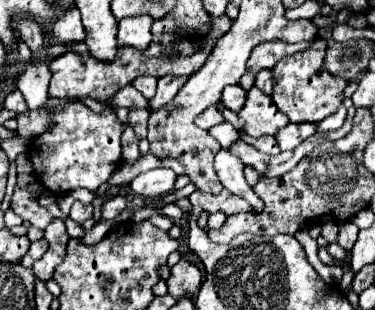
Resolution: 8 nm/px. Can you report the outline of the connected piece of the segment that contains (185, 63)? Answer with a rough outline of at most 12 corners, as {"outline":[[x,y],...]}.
{"outline":[[228,16],[200,48],[188,38],[120,48],[114,62],[64,54],[50,62],[50,98],[106,102],[138,76],[192,76]]}

